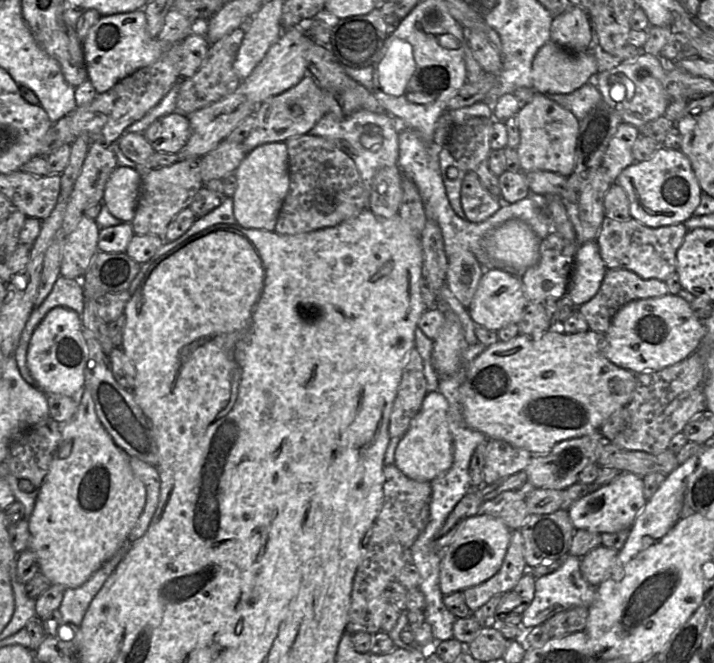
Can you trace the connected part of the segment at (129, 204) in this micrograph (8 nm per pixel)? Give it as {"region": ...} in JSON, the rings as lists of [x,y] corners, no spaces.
{"region":[[[118,165],[105,185],[102,202],[121,222],[130,223],[135,215],[141,181],[135,169]]]}

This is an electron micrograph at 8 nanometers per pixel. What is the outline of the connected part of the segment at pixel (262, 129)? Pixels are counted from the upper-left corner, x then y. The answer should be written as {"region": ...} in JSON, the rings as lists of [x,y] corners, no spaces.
{"region":[[[306,75],[297,85],[261,103],[254,116],[255,125],[250,135],[242,142],[248,154],[256,147],[272,142],[285,142],[290,138],[308,134],[327,113],[324,90],[311,75]]]}

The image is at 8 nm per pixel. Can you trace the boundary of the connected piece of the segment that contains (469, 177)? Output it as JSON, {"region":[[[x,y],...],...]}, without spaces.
{"region":[[[466,173],[461,186],[461,205],[468,221],[483,222],[496,213],[502,204],[508,203],[495,198],[483,186],[476,173]]]}

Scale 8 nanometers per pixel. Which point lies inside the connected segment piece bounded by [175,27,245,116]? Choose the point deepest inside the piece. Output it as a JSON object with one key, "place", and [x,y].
{"place":[215,79]}

